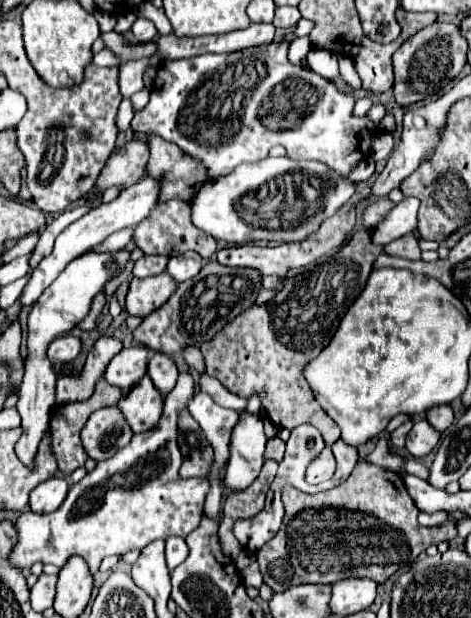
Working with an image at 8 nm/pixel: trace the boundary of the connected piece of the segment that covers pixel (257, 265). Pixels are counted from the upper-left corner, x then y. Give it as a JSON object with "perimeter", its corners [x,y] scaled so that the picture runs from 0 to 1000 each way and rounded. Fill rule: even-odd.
{"perimeter":[[[728,332],[707,351],[686,358],[682,367],[643,390],[597,393],[588,400],[558,400],[558,396],[541,396],[541,393],[478,400],[478,403],[461,406],[461,422],[469,429],[482,429],[482,432],[529,432],[529,435],[550,439],[554,445],[597,445],[601,448],[601,445],[609,445],[614,435],[648,432],[656,426],[673,422],[677,416],[686,416],[690,409],[703,409],[703,406],[720,403],[732,393],[732,383],[745,377],[749,364],[754,364],[754,335],[749,332]]]}

